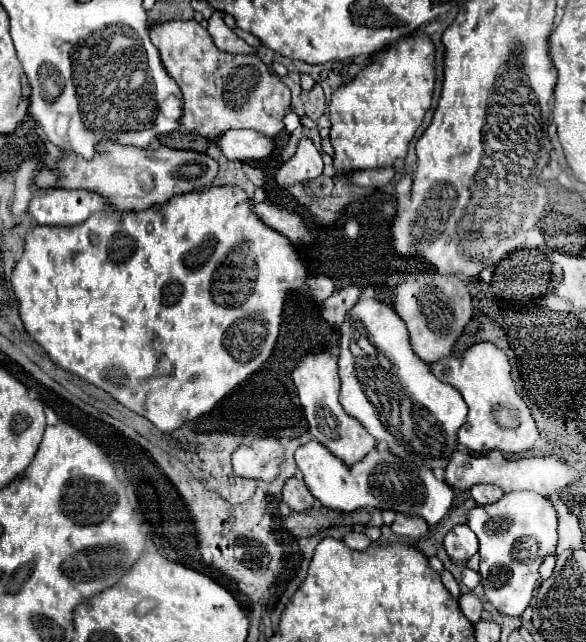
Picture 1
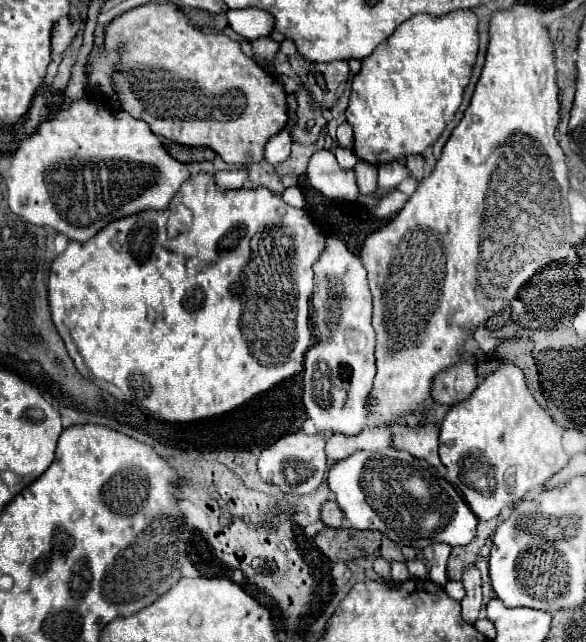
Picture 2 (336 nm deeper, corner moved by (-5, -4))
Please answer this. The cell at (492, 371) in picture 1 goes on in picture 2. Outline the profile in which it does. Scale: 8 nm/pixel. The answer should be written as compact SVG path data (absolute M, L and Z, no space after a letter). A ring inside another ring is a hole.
M503 364L487 376L469 400L447 412L439 430L439 456L447 468L443 478L461 492L465 504L483 522L535 490L543 490L547 480L569 462L561 444L563 428L539 406L515 364Z

